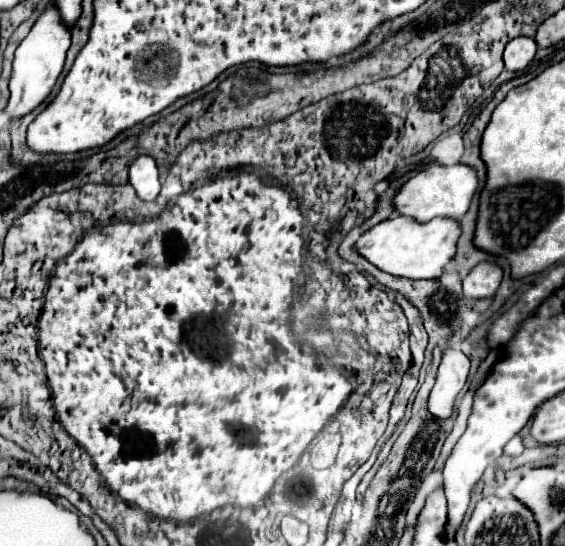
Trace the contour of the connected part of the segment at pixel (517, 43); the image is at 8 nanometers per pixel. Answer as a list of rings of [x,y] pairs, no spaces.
[[[516,37],[504,49],[506,71],[522,71],[536,53],[536,41],[530,37]]]

